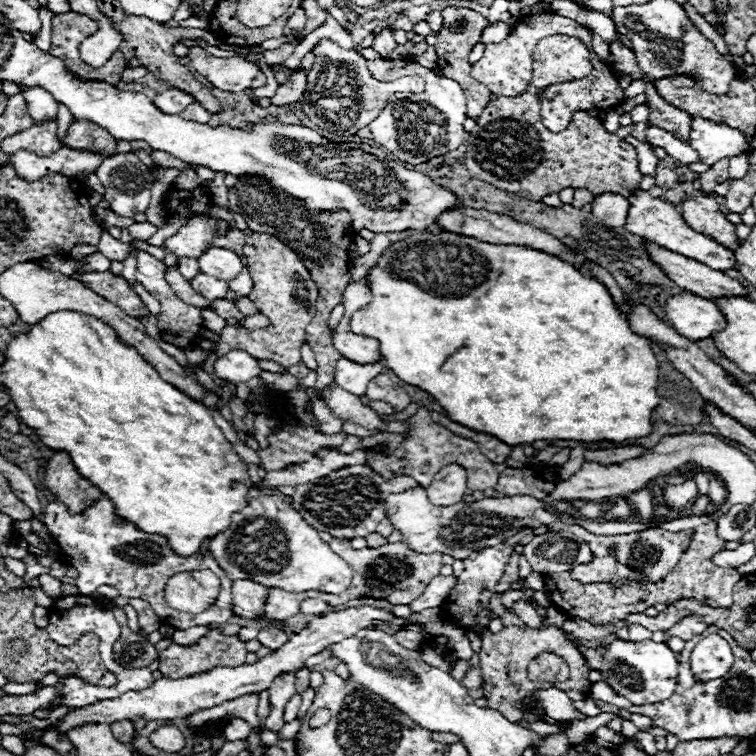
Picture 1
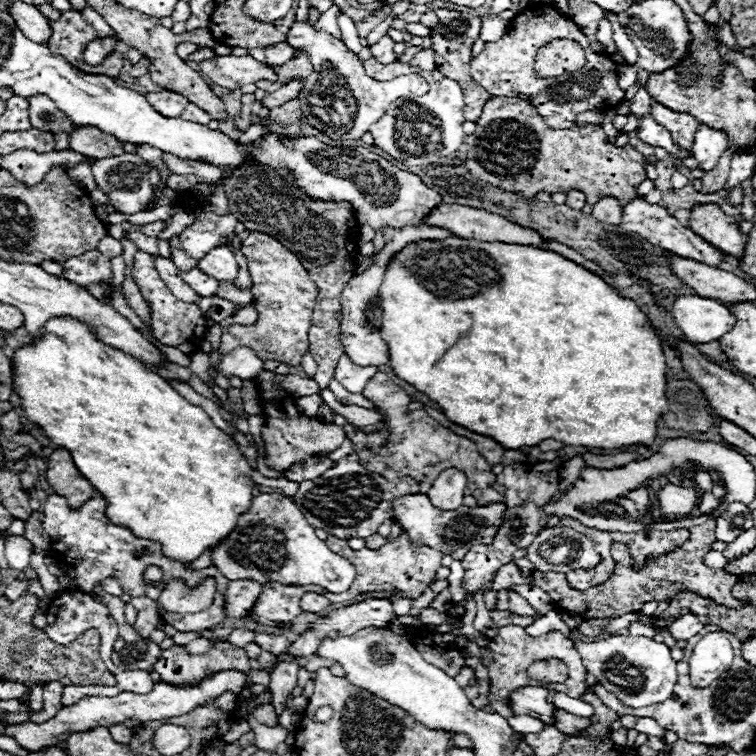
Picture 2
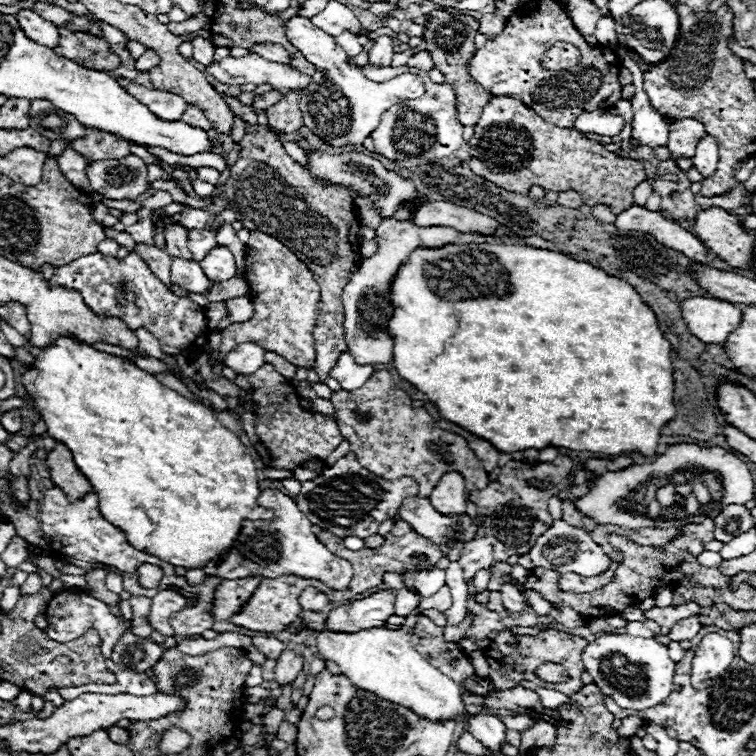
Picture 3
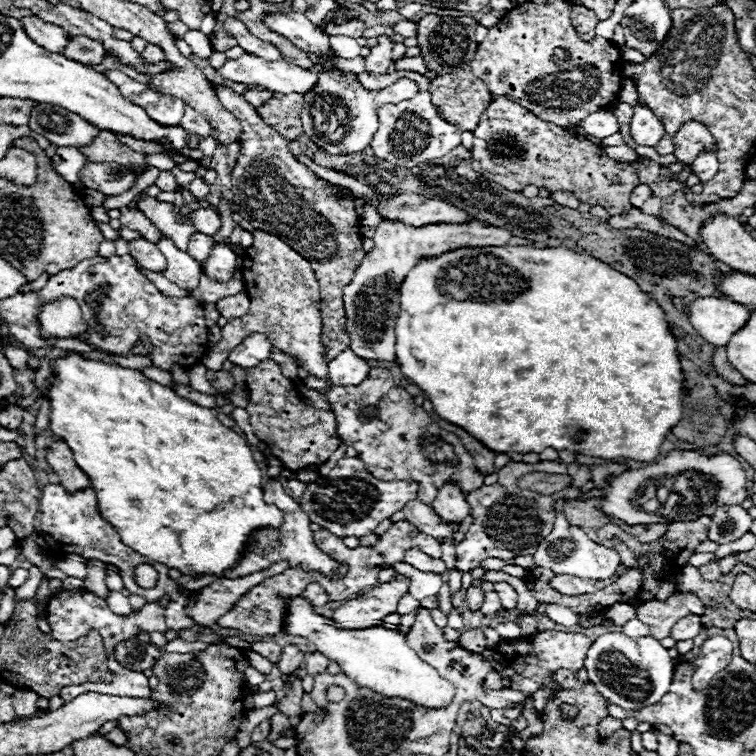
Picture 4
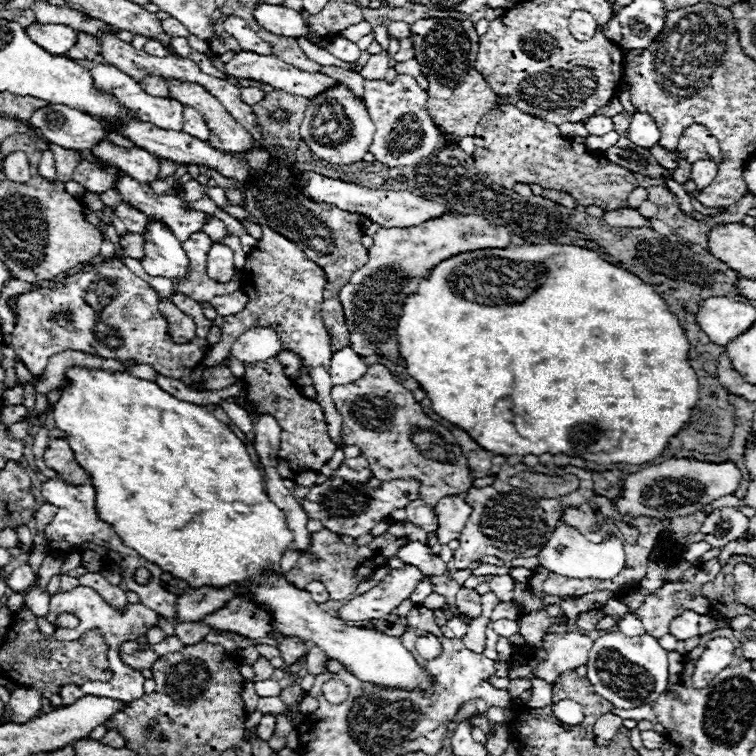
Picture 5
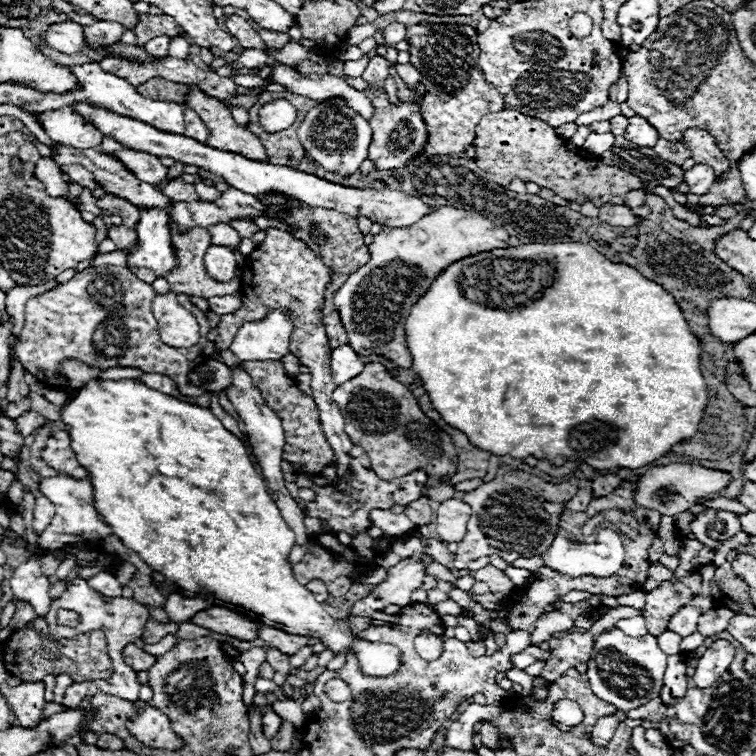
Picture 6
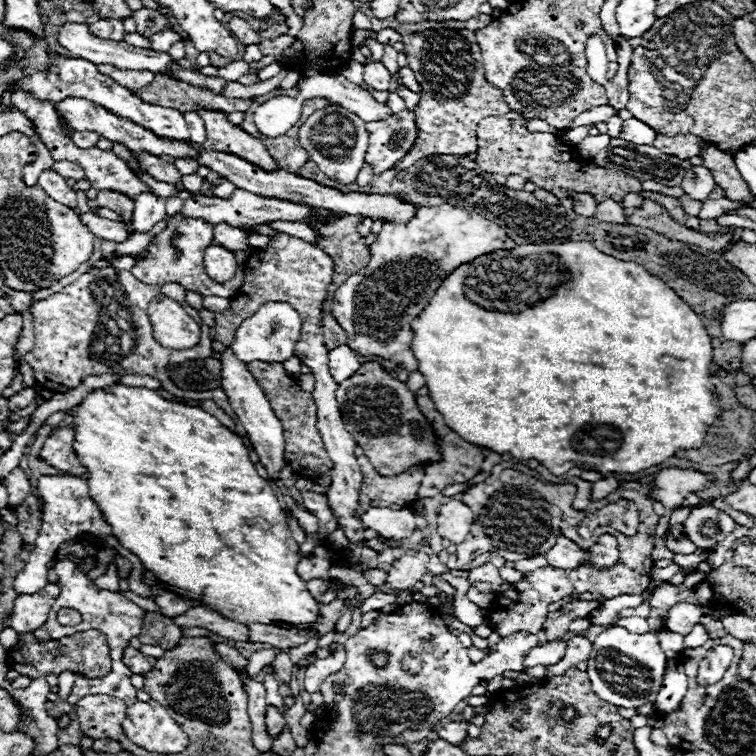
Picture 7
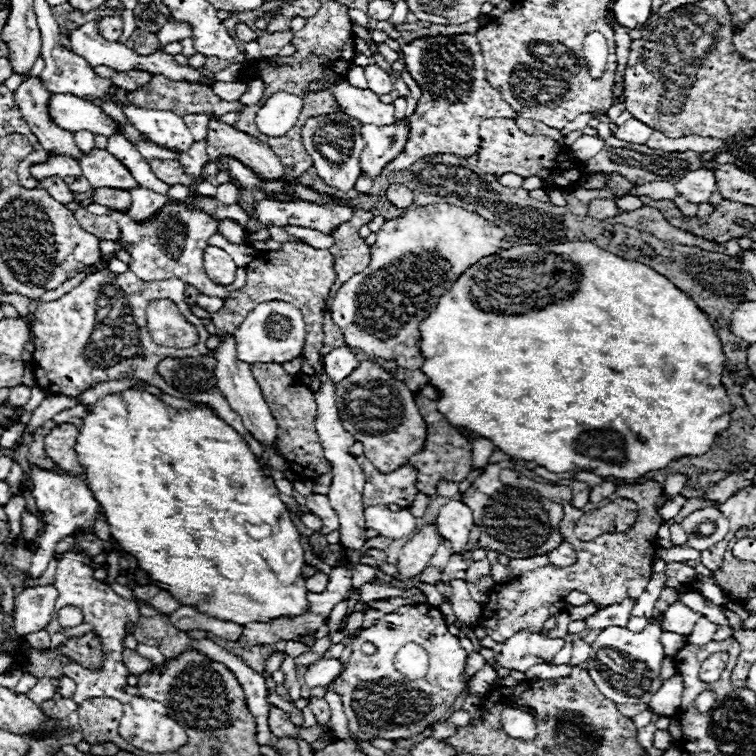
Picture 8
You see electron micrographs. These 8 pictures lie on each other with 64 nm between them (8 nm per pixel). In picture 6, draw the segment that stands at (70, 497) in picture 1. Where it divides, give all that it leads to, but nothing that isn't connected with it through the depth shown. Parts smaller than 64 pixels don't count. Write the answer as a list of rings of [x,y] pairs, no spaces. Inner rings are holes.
[[[60,430],[60,432],[56,432],[54,436],[48,438],[46,448],[44,448],[44,452],[42,452],[42,460],[44,460],[50,468],[54,468],[54,470],[58,470],[58,472],[62,472],[62,474],[66,474],[66,476],[72,476],[72,478],[76,478],[76,480],[84,480],[84,478],[90,476],[90,474],[78,464],[76,456],[74,456],[74,452],[72,452],[72,448],[70,448],[70,436],[68,436],[68,432],[64,432],[64,430]]]

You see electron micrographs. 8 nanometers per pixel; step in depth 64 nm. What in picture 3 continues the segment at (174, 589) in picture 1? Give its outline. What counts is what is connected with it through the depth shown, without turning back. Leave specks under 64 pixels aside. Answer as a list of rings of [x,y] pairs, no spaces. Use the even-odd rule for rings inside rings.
[[[162,590],[158,592],[156,598],[152,598],[152,606],[149,614],[149,622],[154,630],[158,630],[164,636],[174,636],[172,626],[168,624],[170,614],[184,610],[186,606],[190,606],[192,600],[184,598],[180,592],[176,590]]]

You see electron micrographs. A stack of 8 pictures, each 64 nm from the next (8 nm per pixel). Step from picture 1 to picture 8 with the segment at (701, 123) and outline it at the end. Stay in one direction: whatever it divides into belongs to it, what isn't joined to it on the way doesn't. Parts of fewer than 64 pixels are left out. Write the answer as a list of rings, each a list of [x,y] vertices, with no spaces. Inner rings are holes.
[[[692,170],[674,186],[686,200],[702,204],[710,198],[712,192],[716,192],[716,178],[710,170]]]

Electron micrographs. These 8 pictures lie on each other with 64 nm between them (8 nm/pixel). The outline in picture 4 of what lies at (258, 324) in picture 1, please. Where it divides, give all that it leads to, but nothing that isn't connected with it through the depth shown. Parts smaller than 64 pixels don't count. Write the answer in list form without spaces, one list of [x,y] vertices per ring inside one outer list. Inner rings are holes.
[[[236,294],[234,298],[222,298],[222,302],[216,304],[220,314],[228,320],[242,318],[250,310],[250,298],[246,294]]]

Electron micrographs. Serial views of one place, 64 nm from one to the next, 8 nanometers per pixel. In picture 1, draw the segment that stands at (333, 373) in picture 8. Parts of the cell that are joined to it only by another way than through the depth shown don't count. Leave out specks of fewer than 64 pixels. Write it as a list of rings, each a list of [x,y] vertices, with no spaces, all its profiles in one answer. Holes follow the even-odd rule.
[[[340,358],[336,364],[336,384],[340,384],[342,388],[346,388],[354,394],[364,396],[368,382],[382,372],[384,372],[384,364],[380,364],[380,362],[358,364],[348,358]]]

